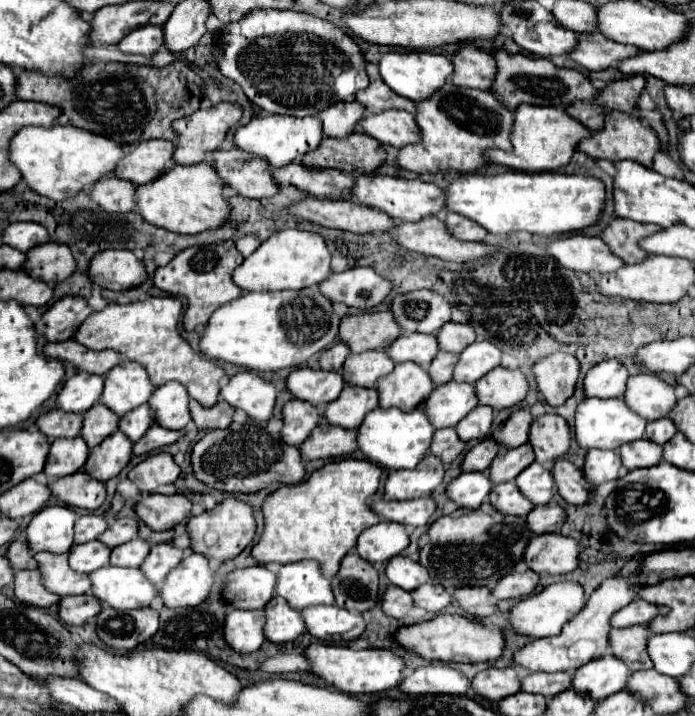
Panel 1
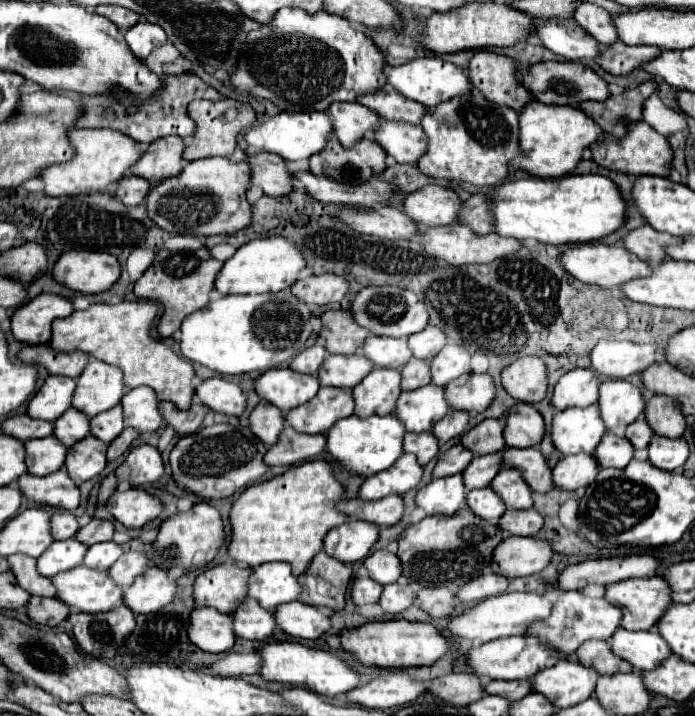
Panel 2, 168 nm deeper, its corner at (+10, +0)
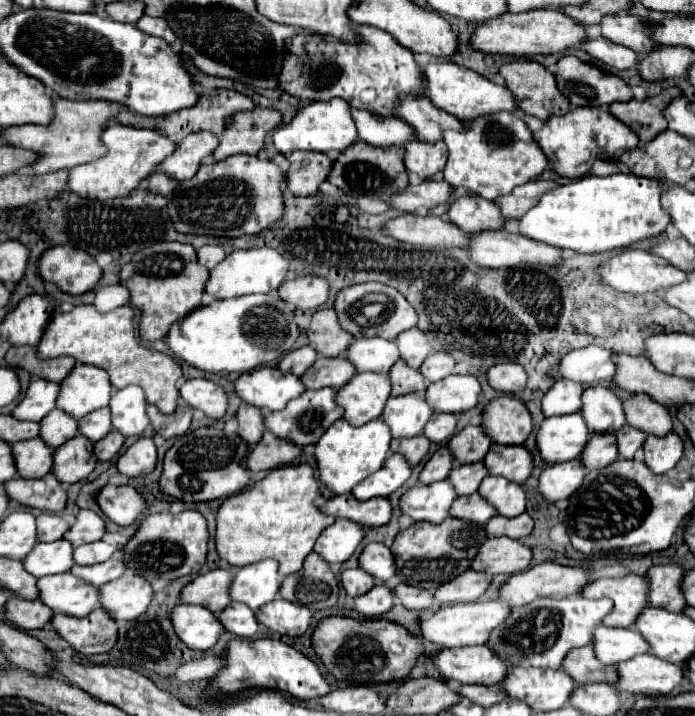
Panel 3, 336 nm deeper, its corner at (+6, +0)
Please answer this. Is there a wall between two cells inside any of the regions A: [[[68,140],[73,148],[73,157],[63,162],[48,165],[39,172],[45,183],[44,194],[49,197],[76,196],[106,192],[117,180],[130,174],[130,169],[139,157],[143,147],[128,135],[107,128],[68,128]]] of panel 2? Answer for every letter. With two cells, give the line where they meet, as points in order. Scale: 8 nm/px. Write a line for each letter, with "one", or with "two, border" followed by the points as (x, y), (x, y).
A: one

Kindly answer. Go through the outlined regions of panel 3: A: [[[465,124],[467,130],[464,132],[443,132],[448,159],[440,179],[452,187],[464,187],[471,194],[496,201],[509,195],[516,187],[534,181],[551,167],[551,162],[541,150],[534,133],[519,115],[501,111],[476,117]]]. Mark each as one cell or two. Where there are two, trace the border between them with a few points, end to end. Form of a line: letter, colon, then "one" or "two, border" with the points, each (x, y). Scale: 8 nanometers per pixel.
A: one

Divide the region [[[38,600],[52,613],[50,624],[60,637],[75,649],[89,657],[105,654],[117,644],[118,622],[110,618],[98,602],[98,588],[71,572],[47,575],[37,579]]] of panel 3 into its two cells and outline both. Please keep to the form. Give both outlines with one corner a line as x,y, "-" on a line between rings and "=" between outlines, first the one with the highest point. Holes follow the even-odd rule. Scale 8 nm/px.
71,572
37,579
38,600
52,613
82,618
100,608
98,588
=
102,608
94,609
82,618
55,613
50,624
75,652
82,655
105,654
117,644
119,623

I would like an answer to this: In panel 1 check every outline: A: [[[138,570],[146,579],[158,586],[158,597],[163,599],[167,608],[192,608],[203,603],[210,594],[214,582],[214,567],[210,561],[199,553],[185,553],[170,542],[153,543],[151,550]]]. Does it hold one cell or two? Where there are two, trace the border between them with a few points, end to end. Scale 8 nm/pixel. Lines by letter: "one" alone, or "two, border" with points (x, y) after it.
A: two, border (185, 553), (172, 570), (159, 586)

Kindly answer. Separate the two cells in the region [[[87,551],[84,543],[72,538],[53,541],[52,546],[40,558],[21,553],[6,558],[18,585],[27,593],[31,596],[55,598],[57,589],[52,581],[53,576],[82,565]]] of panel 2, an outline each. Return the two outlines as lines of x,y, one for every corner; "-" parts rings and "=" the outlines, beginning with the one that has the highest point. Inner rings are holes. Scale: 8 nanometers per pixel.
74,538
53,541
44,555
37,558
37,571
44,577
53,578
54,575
82,565
87,551
86,545
=
21,553
6,558
18,585
27,593
31,596
55,598
57,595
56,584
53,584
52,578
44,577
40,575
40,571
37,571
37,558

